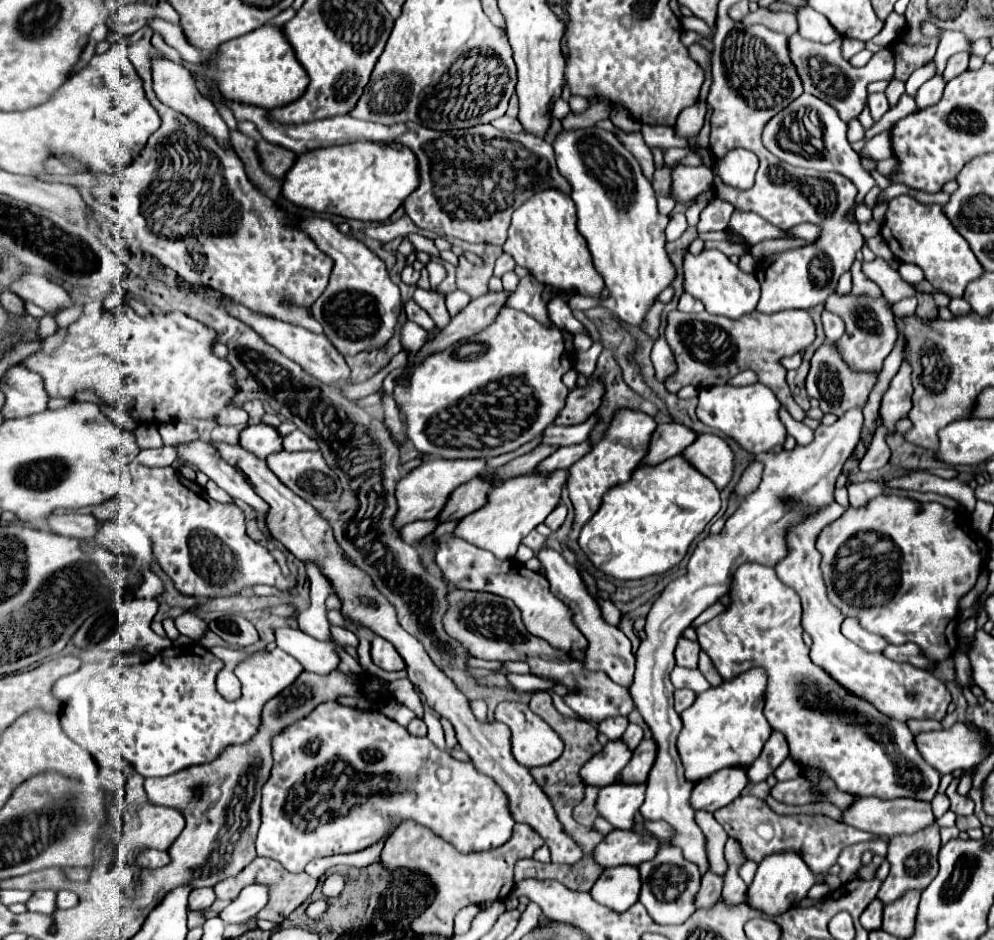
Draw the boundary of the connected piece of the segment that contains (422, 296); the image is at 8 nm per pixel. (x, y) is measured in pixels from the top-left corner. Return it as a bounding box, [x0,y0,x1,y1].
[413,288,451,330]

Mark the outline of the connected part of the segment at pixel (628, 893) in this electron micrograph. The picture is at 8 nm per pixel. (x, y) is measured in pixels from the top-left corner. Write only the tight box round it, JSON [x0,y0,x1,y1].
[591,866,639,912]

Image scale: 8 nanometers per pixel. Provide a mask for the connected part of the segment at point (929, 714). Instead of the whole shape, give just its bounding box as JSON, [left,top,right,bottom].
[775,502,951,722]

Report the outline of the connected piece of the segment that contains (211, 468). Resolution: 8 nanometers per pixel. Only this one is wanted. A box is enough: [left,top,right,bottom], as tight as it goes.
[175,440,269,514]

